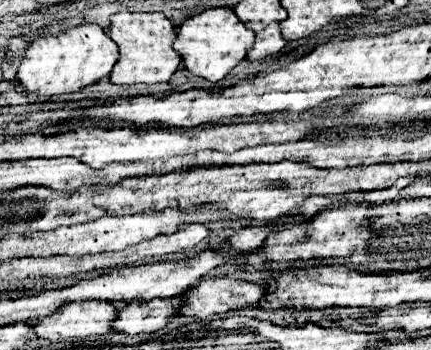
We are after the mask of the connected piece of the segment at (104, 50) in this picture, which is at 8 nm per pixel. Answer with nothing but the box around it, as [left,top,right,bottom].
[17,25,119,101]

